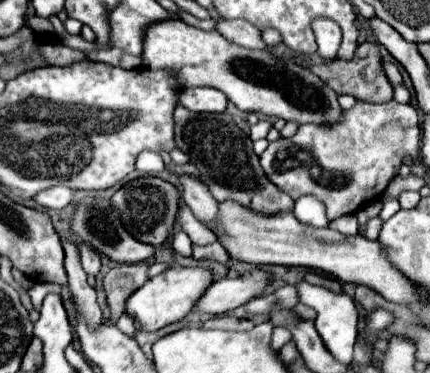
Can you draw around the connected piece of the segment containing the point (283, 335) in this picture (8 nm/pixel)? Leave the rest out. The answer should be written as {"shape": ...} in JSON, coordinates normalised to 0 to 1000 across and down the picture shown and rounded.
{"shape":[[[647,874],[647,879],[637,885],[637,895],[633,895],[633,917],[628,917],[628,933],[633,933],[633,938],[642,938],[642,944],[651,944],[651,933],[656,933],[665,917],[674,917],[674,912],[679,912],[674,890],[670,890],[665,879]]]}

